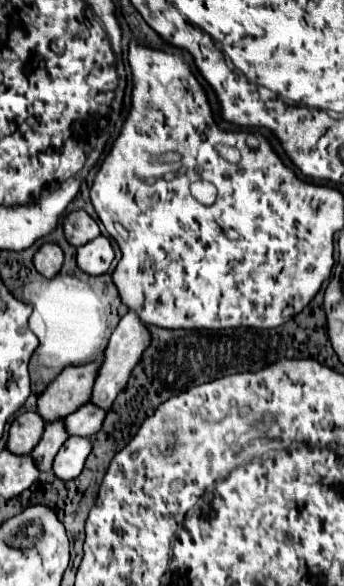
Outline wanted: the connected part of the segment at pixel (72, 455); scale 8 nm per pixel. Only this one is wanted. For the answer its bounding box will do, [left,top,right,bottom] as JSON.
[54,435,92,481]

